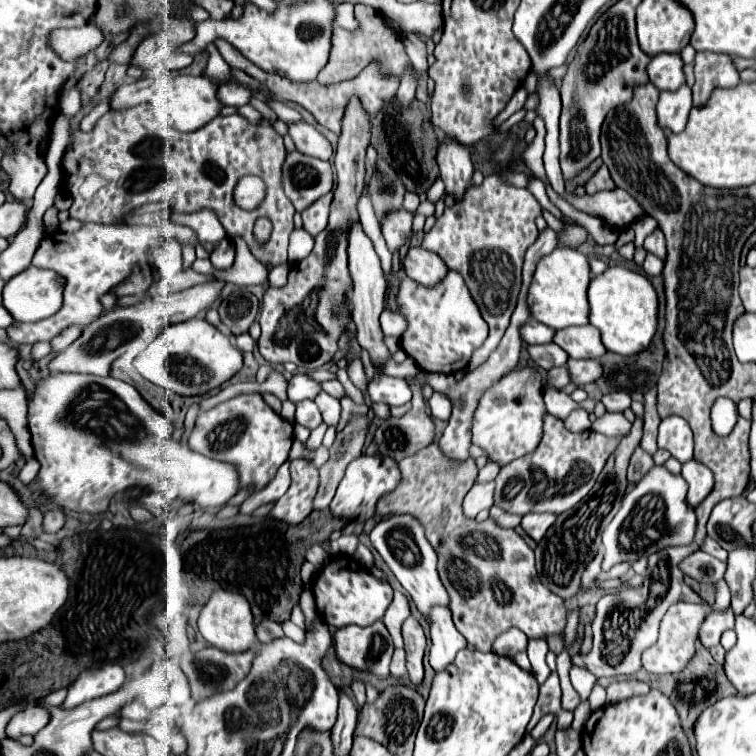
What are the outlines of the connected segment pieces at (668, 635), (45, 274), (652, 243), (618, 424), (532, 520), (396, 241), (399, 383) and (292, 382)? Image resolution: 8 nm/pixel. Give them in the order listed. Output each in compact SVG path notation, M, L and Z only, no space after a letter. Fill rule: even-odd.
M677 602L673 604L667 614L663 616L661 622L661 630L659 630L659 640L647 648L643 652L643 668L649 674L679 674L687 668L687 664L693 660L695 652L697 652L697 644L699 644L699 630L701 624L705 620L705 616L711 612L711 604L701 602L701 604L685 604L685 602Z
M29 266L21 274L7 280L3 288L3 306L17 322L37 322L37 320L49 318L63 304L63 284L65 284L63 278L53 270L41 270L41 268Z
M655 230L653 234L649 234L645 238L645 250L647 252L653 252L655 256L659 258L665 258L667 256L667 248L665 248L665 236L661 230Z
M607 412L603 418L597 418L593 422L593 430L601 432L605 436L625 436L631 427L632 424L622 412Z
M543 512L543 514L527 514L527 516L523 516L523 522L521 522L521 526L523 526L523 530L535 540L535 542L539 542L543 536L545 536L545 532L549 530L549 526L555 522L555 514L549 514L549 512Z
M407 210L393 212L393 216L387 216L387 220L383 220L381 232L383 232L383 238L387 242L387 248L393 254L397 254L399 248L409 242L409 238L411 238L411 220L413 220L413 214L407 212Z
M377 372L369 382L371 402L385 402L389 406L401 406L411 400L411 390L405 378L393 378Z
M293 374L289 378L289 384L287 384L287 398L297 404L305 398L311 398L313 400L313 394L321 392L321 386L317 382L313 382L311 378L307 378L305 374Z

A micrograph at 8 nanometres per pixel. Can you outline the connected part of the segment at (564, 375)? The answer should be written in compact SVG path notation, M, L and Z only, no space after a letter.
M554 367L548 372L546 385L551 384L557 389L567 386L571 382L567 367Z

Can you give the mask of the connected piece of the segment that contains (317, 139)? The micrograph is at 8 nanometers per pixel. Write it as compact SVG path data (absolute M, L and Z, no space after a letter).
M301 120L301 122L289 122L287 126L289 126L289 136L293 138L299 152L303 152L307 156L331 160L333 148L331 148L329 140L321 132L317 132L311 124Z

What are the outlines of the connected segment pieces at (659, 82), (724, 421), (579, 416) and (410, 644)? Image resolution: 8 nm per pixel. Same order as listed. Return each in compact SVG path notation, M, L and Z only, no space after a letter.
M659 54L651 58L647 74L649 82L655 84L659 90L675 90L685 84L683 60L679 54Z
M717 398L712 406L710 417L713 431L718 436L725 437L733 430L739 414L737 414L737 406L729 398Z
M583 408L573 410L573 412L565 418L565 428L571 430L571 432L585 432L585 430L591 430L589 414L587 414Z
M409 616L403 624L403 640L407 652L409 678L413 684L419 684L423 680L423 654L427 648L427 638L421 624L413 616Z

